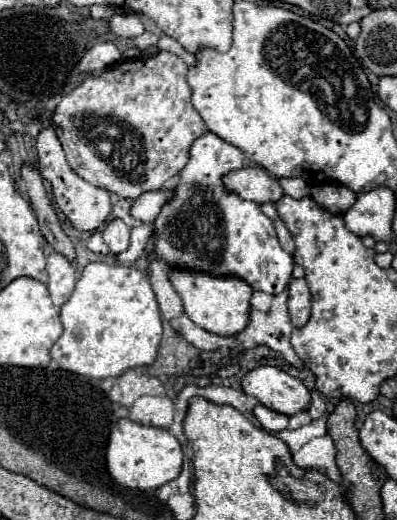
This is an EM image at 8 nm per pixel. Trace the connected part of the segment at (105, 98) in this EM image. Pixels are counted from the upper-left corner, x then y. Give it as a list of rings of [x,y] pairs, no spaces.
[[[159,51],[149,59],[123,61],[97,77],[89,75],[79,87],[63,95],[51,113],[51,127],[63,145],[71,169],[91,185],[127,199],[137,199],[147,191],[175,188],[179,171],[189,161],[191,143],[207,131],[207,125],[191,105],[191,87],[185,81],[185,73],[187,65],[181,57]]]

